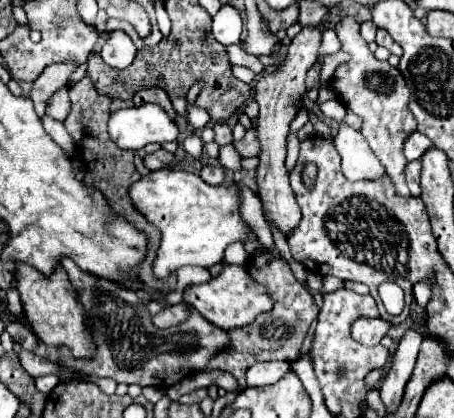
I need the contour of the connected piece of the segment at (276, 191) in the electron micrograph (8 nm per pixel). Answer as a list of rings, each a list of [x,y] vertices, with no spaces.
[[[317,27],[301,29],[299,35],[289,45],[289,55],[285,63],[277,67],[275,73],[263,73],[253,89],[253,99],[259,103],[259,123],[257,123],[257,137],[261,143],[259,167],[257,167],[259,197],[265,207],[265,219],[269,223],[275,223],[283,235],[287,235],[293,227],[297,227],[301,219],[295,195],[289,187],[289,175],[285,169],[285,155],[287,155],[285,139],[289,135],[289,125],[303,103],[303,97],[307,91],[305,75],[307,75],[307,69],[311,69],[311,65],[315,65],[317,61],[319,41],[321,41],[321,31]]]

